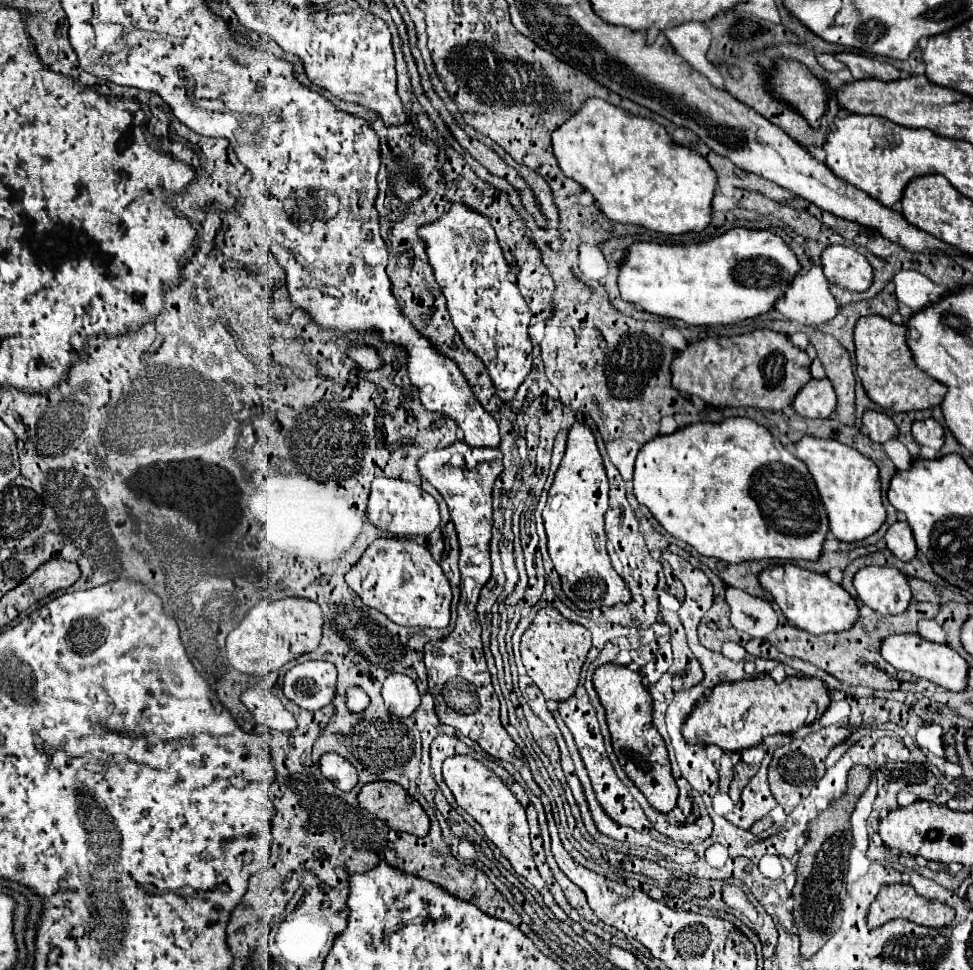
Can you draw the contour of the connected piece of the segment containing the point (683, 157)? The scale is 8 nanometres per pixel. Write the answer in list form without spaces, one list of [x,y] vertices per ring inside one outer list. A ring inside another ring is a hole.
[[[592,98],[584,102],[576,116],[552,132],[552,144],[562,172],[582,184],[610,220],[636,224],[662,234],[704,232],[710,226],[716,172],[698,152],[672,142],[662,124],[634,116],[600,98]]]

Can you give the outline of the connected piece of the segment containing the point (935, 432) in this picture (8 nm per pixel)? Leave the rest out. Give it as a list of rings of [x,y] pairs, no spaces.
[[[922,420],[912,424],[912,436],[920,446],[930,446],[934,450],[940,450],[944,444],[944,428],[934,420]]]

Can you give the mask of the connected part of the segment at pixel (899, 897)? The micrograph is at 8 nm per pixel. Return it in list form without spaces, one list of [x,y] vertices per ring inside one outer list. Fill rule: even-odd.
[[[890,884],[884,886],[872,902],[868,926],[876,928],[894,918],[904,918],[930,928],[946,928],[954,920],[954,908],[938,900],[922,898],[910,884]]]

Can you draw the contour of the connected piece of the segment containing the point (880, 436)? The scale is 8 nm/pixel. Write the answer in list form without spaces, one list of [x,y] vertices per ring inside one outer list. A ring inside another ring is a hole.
[[[868,410],[862,418],[862,424],[868,432],[868,438],[878,442],[878,444],[884,444],[892,438],[898,436],[898,426],[894,424],[894,420],[884,414],[884,412],[874,412],[874,410]]]

